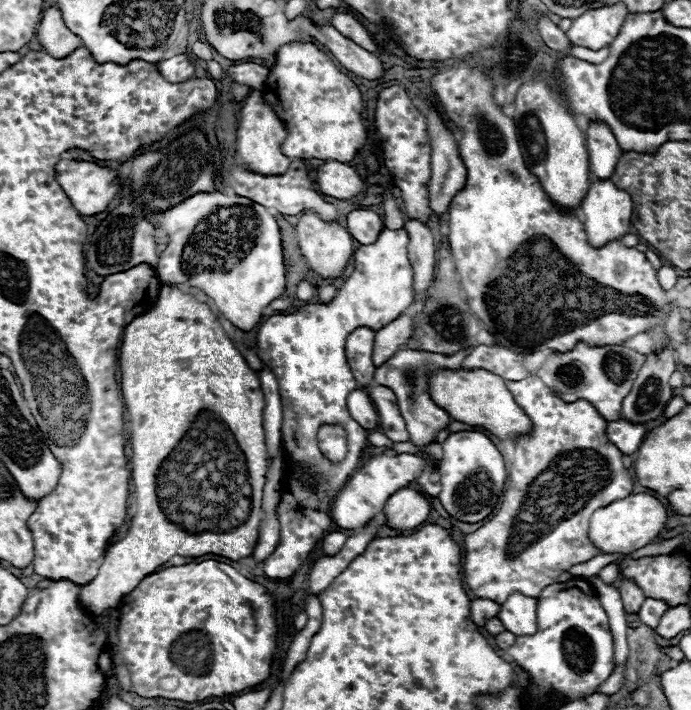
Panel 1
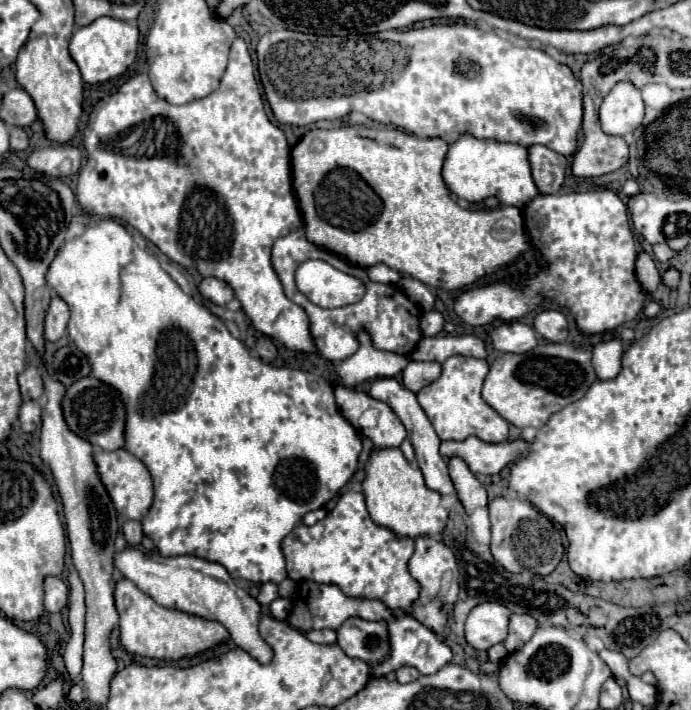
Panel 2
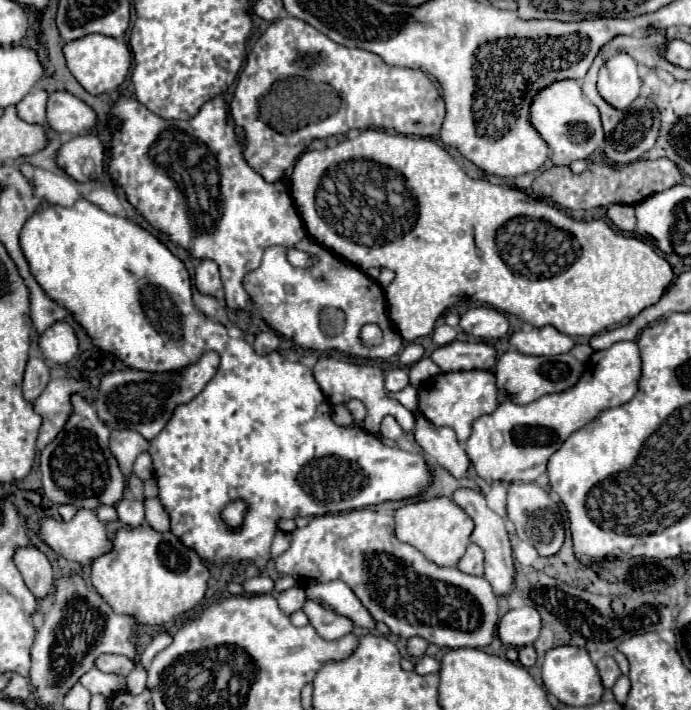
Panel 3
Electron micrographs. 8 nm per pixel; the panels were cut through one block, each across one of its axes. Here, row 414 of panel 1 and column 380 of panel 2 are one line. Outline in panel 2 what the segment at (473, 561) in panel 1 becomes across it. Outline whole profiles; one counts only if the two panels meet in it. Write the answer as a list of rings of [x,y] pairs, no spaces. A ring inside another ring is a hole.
[[[346,492],[336,508],[314,526],[298,524],[284,540],[288,578],[314,580],[318,584],[334,584],[344,594],[366,600],[380,600],[390,610],[412,612],[412,604],[420,596],[420,584],[408,572],[408,560],[414,552],[412,538],[396,538],[388,528],[372,522],[362,492]]]

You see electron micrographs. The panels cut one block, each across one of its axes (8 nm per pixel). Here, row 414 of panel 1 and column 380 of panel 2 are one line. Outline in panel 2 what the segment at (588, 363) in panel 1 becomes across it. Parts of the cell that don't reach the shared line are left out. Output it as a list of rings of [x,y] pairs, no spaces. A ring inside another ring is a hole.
[[[302,582],[298,596],[296,596],[296,606],[288,618],[292,626],[296,626],[302,632],[316,630],[316,628],[330,628],[338,630],[340,624],[346,618],[364,618],[364,620],[390,620],[396,612],[386,608],[380,600],[362,600],[362,598],[352,598],[346,596],[338,586],[332,584],[316,584],[316,582]]]

